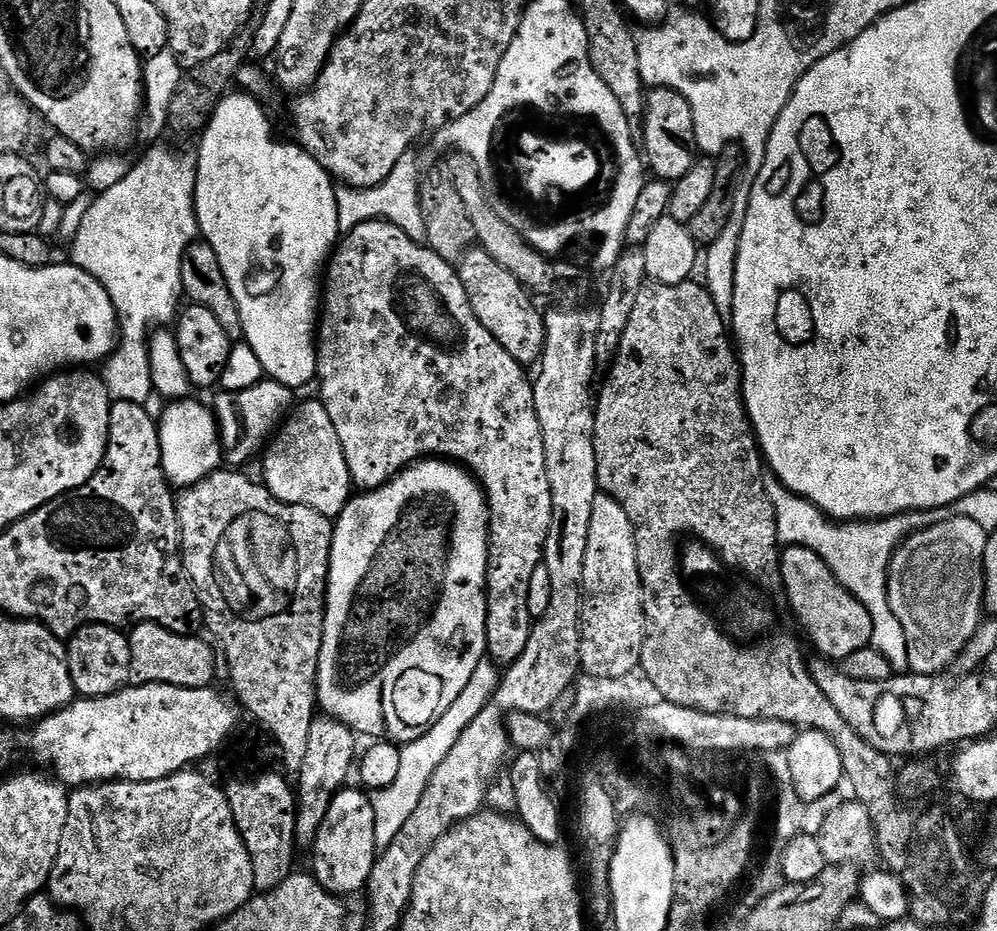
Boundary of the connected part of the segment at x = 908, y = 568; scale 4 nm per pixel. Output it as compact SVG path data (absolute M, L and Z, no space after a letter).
M954 519L914 533L891 556L888 564L889 608L905 635L907 667L917 677L932 678L928 676L942 671L957 659L958 649L952 645L952 639L964 620L968 567L981 544L979 526L970 520Z

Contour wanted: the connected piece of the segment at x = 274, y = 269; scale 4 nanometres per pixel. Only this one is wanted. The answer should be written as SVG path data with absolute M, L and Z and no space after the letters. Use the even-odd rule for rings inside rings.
M225 95L217 103L214 111L209 115L208 123L204 125L198 136L198 139L200 139L200 157L196 160L196 168L194 167L194 187L192 190L192 207L196 213L196 226L199 235L212 247L218 258L220 263L219 275L223 276L224 285L234 298L236 309L240 315L240 325L244 331L243 339L261 364L261 373L269 381L280 384L283 388L297 390L296 388L304 388L308 383L313 383L316 375L314 333L318 328L318 301L322 296L318 281L321 279L322 269L337 243L338 227L334 219L333 209L324 205L324 196L320 193L319 186L312 181L311 174L298 161L292 160L291 154L278 141L272 140L271 134L268 133L268 120L260 110L260 107L262 107L261 101L252 95L232 95Z

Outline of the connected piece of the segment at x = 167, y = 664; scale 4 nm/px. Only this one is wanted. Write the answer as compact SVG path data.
M140 622L131 629L132 637L128 640L128 656L132 659L130 676L137 685L168 684L171 688L206 688L213 683L212 675L216 672L216 664L212 661L212 652L200 640L195 640L192 634L170 632L151 622Z

